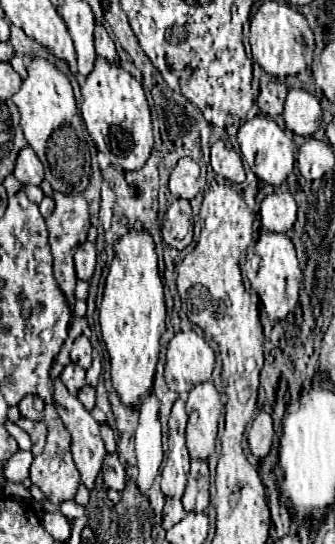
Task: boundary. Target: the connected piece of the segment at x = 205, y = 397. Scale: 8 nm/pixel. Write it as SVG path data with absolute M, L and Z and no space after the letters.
M211 381L199 383L191 389L187 399L187 449L191 459L207 459L215 453L217 421L221 417L223 403Z

